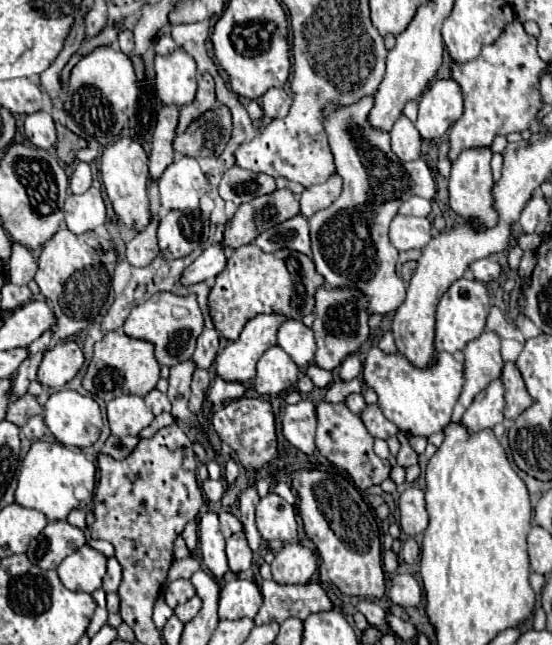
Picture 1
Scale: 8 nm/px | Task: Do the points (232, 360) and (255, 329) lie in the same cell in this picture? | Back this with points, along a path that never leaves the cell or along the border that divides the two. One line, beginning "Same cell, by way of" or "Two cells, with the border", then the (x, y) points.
Same cell, by way of (249, 349)

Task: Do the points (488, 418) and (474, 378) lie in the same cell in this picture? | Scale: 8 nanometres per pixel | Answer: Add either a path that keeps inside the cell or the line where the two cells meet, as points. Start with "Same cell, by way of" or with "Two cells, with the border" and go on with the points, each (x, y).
Two cells, with the border (461, 422), (465, 411), (473, 403), (473, 399), (482, 390), (485, 390), (486, 386), (490, 385), (490, 382), (500, 378)

